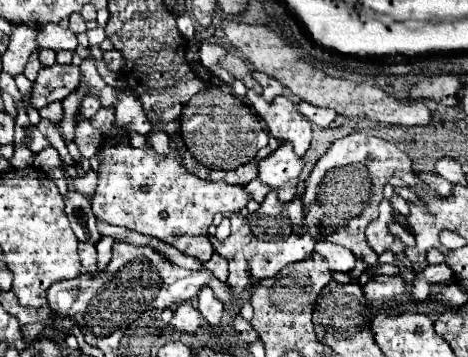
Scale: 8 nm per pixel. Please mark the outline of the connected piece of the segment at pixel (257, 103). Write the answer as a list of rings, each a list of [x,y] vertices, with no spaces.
[[[247,90],[247,100],[255,112],[265,120],[269,134],[281,142],[291,142],[295,154],[303,156],[311,144],[311,124],[297,112],[295,104],[287,96],[279,96],[273,102],[265,102],[263,96]]]

